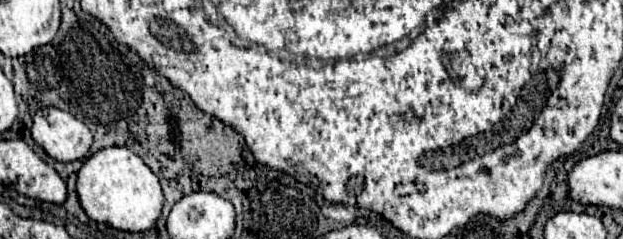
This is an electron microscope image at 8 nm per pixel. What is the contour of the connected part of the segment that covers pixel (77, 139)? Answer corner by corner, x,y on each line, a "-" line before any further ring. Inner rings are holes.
43,107
35,113
31,135
51,159
61,163
83,159
93,141
91,131
81,121
55,107

